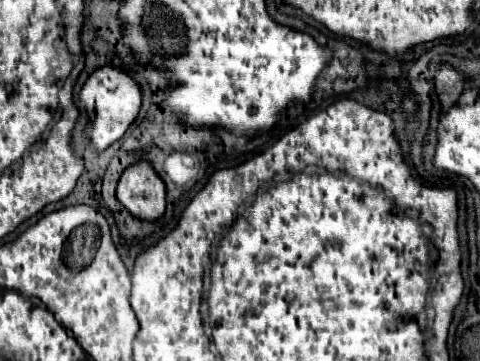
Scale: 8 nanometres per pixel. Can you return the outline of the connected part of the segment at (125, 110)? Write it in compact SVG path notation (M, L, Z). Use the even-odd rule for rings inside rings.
M102 66L102 68L94 70L92 76L86 80L86 84L80 92L80 100L84 102L84 106L90 112L90 122L86 126L86 132L92 138L96 150L102 152L112 142L122 138L124 132L128 130L128 126L136 120L140 106L142 106L142 90L140 90L140 84L124 70L120 70L116 66Z

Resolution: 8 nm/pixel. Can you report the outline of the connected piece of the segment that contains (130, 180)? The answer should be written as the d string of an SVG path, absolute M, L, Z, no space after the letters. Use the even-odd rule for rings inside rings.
M136 162L128 166L120 176L116 194L130 212L138 210L138 214L164 214L164 182L148 162Z

